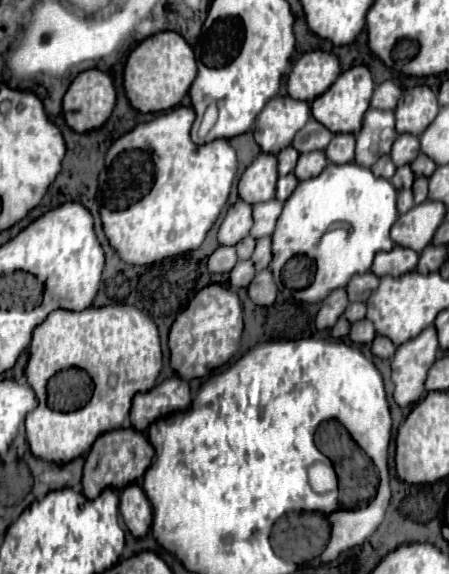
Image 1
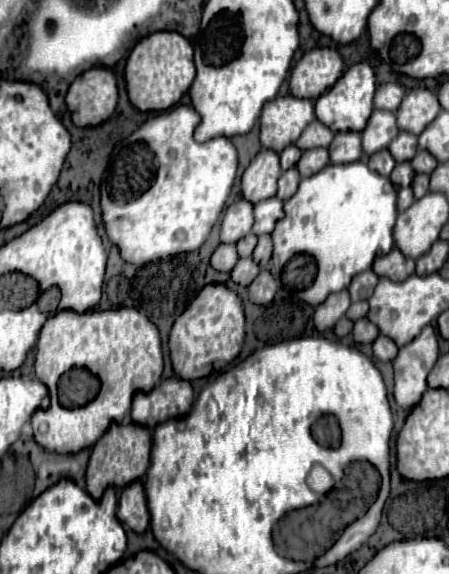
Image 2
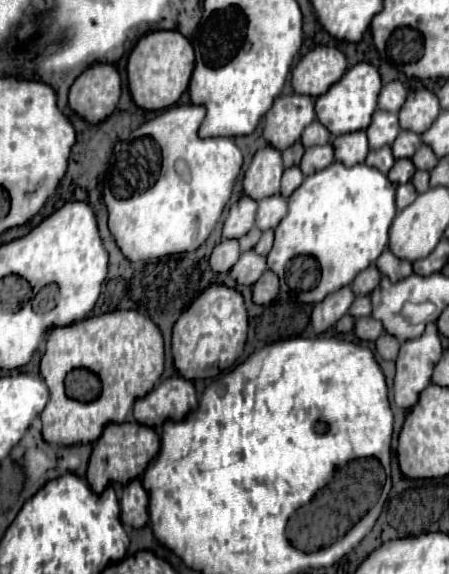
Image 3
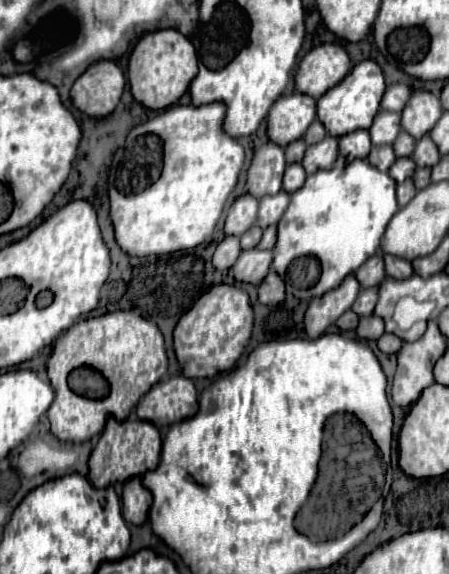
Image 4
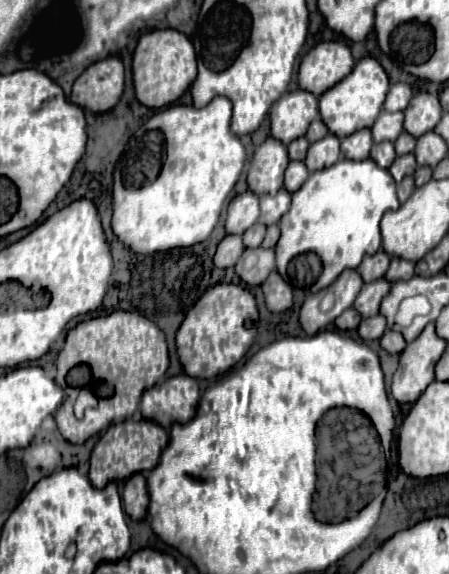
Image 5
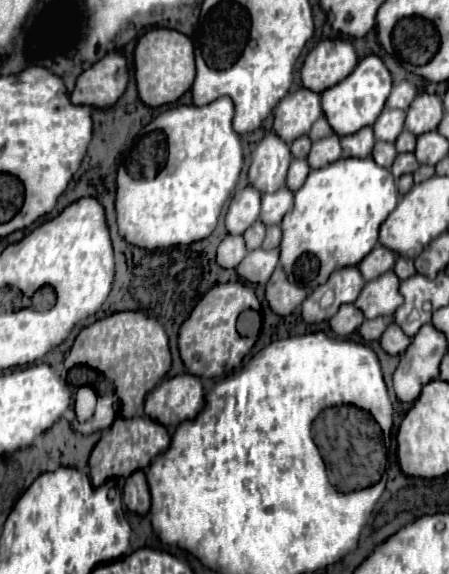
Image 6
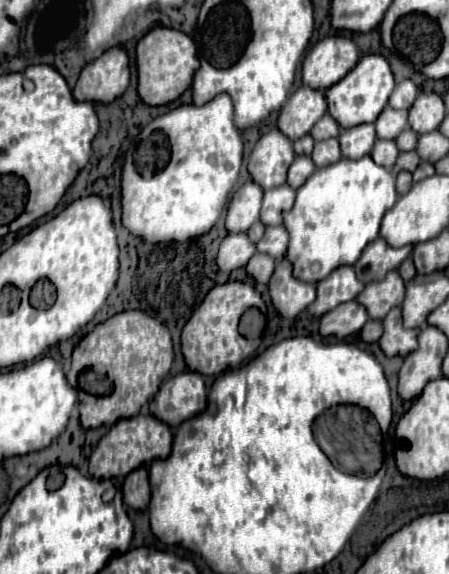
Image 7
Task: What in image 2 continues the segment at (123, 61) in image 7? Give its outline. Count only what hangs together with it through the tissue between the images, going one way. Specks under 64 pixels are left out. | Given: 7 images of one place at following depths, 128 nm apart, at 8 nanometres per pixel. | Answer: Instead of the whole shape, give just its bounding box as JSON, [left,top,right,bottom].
[66,68,118,128]

